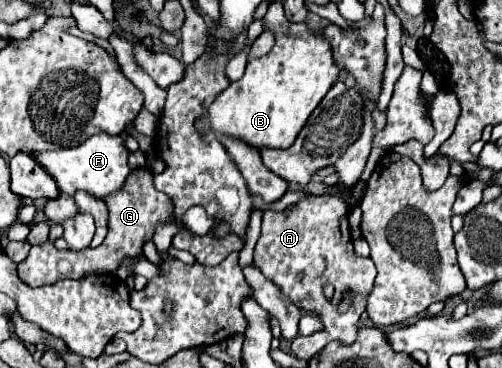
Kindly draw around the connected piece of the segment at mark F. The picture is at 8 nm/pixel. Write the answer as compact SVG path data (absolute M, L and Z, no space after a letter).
M97 133L73 149L39 151L39 153L31 151L31 155L53 177L59 191L63 191L67 195L75 195L75 191L83 189L83 191L95 195L97 199L103 199L105 195L121 189L127 175L131 173L131 167L127 165L129 151L125 149L125 137L123 135L113 137L107 133Z

